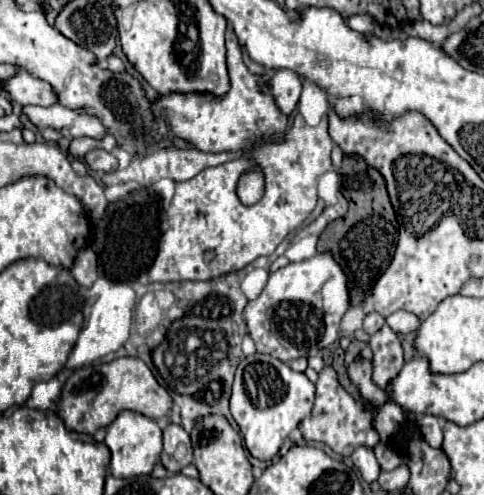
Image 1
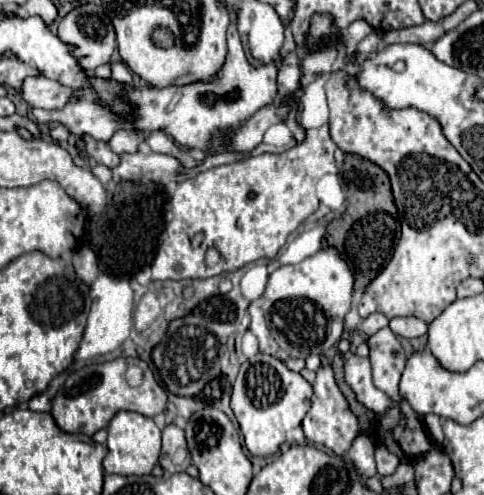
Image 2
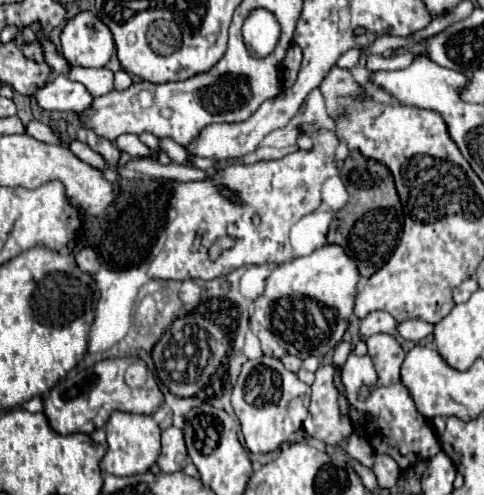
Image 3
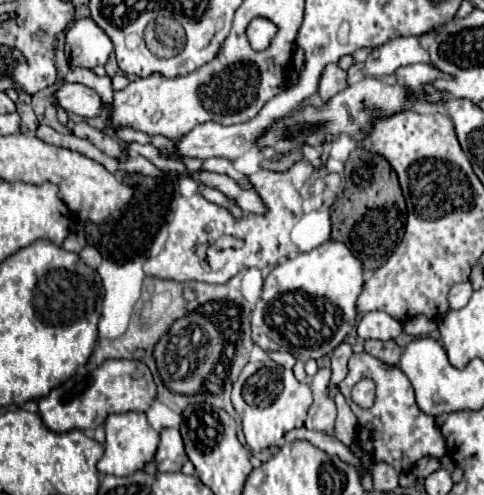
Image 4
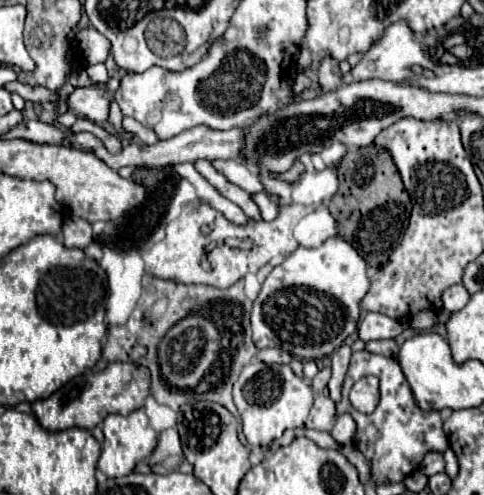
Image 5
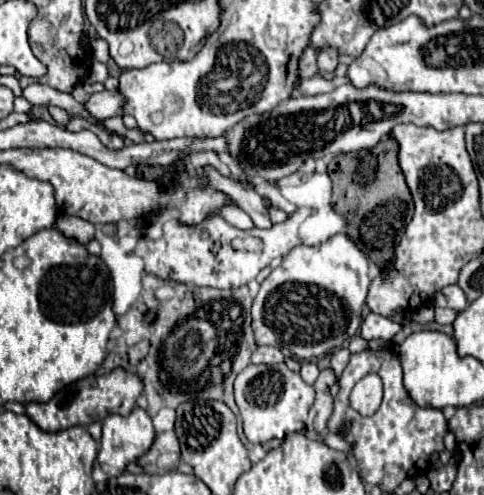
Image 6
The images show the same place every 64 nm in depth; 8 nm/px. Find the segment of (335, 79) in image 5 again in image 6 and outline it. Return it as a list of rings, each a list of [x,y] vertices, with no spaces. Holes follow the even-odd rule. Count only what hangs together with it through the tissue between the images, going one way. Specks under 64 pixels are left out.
[[[326,48],[318,52],[318,74],[322,78],[332,80],[336,66],[338,66],[338,54],[334,48]]]

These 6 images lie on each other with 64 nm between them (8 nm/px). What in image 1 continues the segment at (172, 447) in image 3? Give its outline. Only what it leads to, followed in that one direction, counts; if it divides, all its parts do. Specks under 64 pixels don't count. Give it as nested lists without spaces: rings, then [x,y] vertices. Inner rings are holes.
[[[170,424],[164,430],[164,452],[162,452],[162,466],[168,472],[178,472],[192,463],[193,446],[189,434],[180,424]]]

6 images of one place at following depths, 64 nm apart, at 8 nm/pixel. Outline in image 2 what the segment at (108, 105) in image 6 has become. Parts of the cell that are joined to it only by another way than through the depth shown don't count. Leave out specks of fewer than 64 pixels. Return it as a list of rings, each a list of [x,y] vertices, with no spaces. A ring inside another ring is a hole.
[[[28,76],[22,82],[20,96],[24,102],[32,108],[44,108],[44,110],[54,110],[62,108],[68,102],[74,102],[72,90],[68,86],[62,86],[54,80],[48,80],[44,76]]]

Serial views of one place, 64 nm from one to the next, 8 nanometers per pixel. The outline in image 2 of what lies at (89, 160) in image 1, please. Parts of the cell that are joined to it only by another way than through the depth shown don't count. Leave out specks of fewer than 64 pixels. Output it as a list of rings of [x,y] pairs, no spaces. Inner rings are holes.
[[[84,136],[86,140],[86,154],[88,158],[92,158],[94,162],[98,164],[104,164],[106,168],[116,168],[120,164],[120,156],[114,154],[106,142],[98,142],[98,140],[92,140],[90,136]]]

